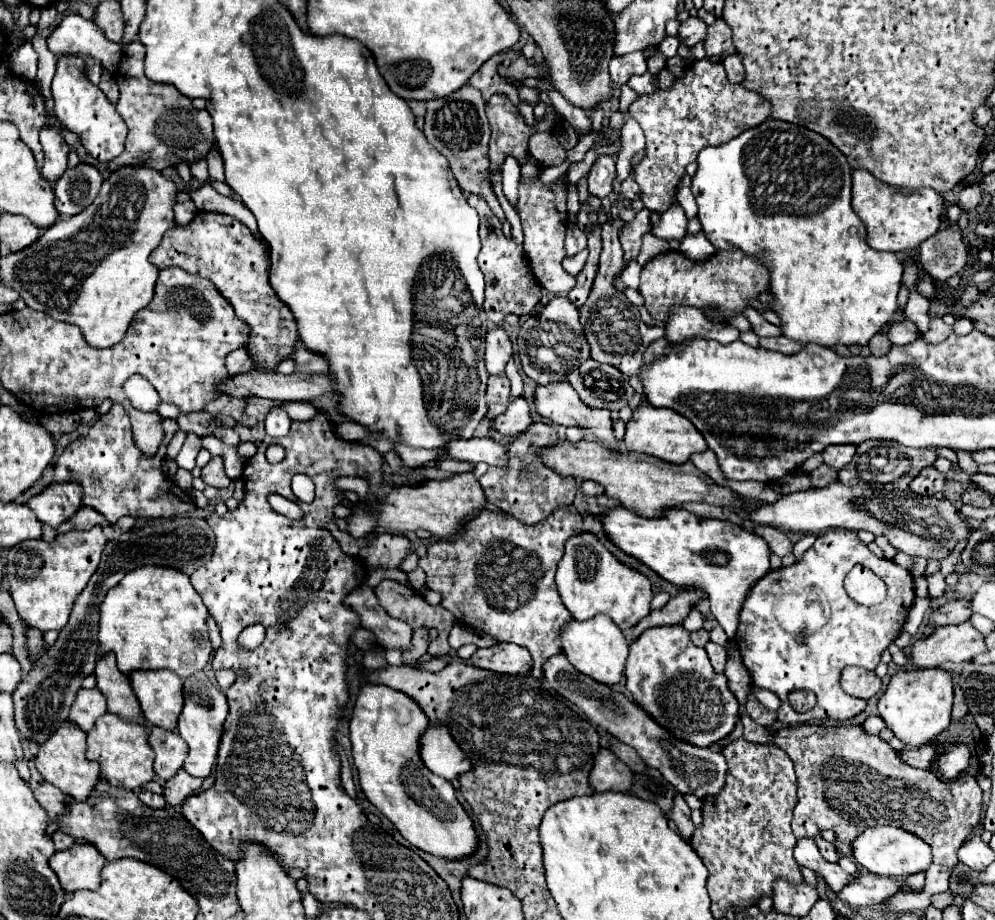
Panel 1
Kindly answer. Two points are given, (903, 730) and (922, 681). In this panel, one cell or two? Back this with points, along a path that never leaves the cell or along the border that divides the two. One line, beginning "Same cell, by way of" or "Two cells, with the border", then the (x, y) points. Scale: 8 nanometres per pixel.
Same cell, by way of (914, 703)

